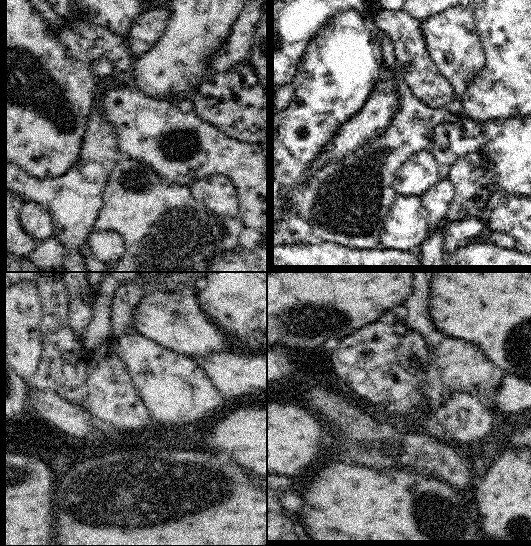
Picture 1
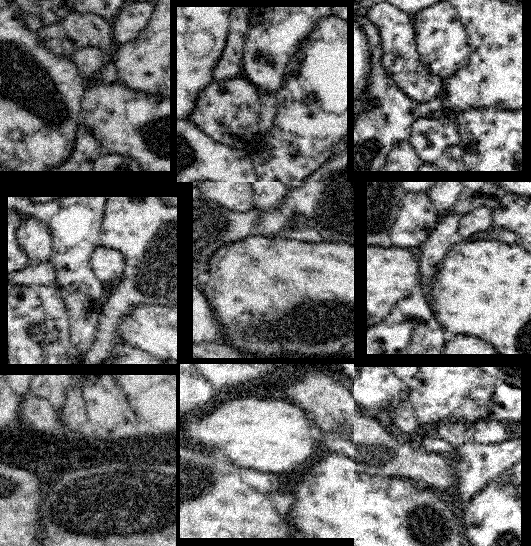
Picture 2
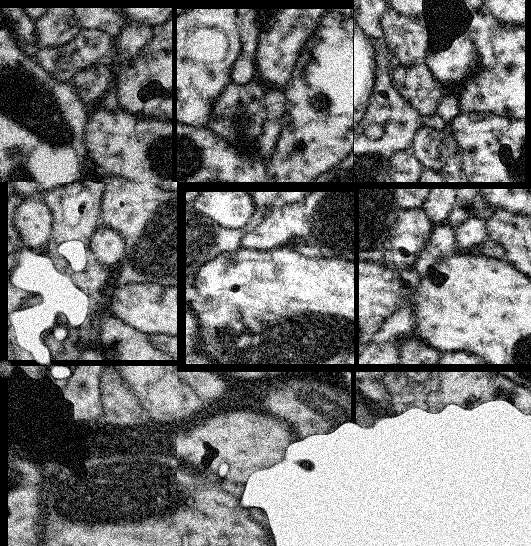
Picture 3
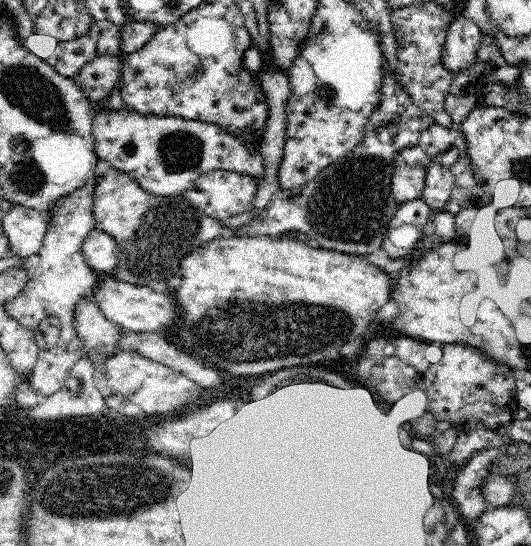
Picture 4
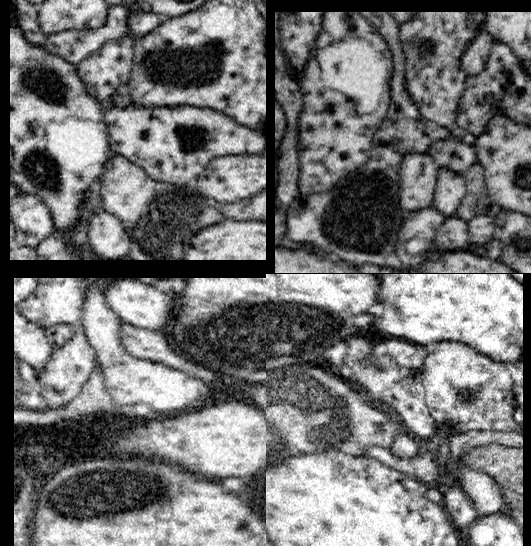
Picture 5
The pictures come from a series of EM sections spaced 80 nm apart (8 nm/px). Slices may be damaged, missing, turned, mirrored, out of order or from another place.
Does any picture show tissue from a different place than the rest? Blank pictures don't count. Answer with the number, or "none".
none

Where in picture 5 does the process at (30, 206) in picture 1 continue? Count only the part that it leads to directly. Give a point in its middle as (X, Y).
(33, 222)

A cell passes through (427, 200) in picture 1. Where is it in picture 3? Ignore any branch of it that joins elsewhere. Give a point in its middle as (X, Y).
(439, 203)

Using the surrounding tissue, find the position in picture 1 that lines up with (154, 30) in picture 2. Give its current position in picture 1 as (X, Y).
(168, 40)

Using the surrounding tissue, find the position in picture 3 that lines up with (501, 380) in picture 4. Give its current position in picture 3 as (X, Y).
(502, 388)

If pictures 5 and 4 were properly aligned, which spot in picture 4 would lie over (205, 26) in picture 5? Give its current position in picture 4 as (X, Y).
(196, 40)

